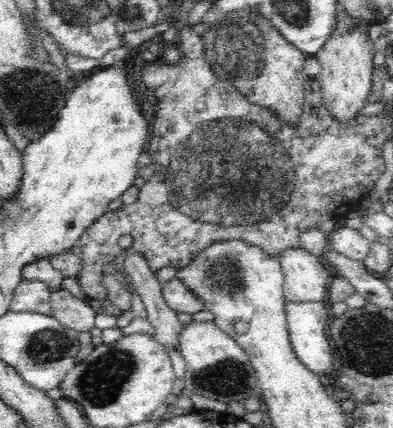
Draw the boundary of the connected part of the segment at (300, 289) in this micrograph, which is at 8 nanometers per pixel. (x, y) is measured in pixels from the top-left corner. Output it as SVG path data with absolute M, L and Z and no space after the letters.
M300 247L285 249L278 258L285 277L286 301L327 301L330 274L318 257Z

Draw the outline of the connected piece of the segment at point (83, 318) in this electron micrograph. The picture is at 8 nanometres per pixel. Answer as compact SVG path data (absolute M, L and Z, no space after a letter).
M55 290L50 295L51 315L66 328L83 333L94 327L97 315L86 301L78 299L68 290Z

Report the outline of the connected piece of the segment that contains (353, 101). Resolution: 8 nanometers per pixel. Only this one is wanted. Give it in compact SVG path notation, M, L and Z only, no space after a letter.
M338 10L336 24L324 46L314 55L321 64L316 78L321 84L324 106L336 120L344 123L354 120L368 104L372 86L375 48L370 40L367 21L356 20L344 10Z

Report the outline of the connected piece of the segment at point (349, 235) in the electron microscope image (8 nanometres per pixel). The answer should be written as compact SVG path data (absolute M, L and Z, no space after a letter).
M337 227L327 234L328 246L350 260L363 261L370 252L370 240L358 229Z

